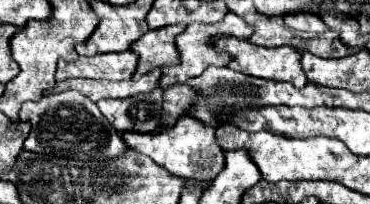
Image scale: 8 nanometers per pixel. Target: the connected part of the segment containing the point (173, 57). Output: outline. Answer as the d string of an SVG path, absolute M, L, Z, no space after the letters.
M171 25L171 27L151 29L143 35L143 39L137 39L131 45L131 49L139 55L139 67L135 77L141 77L155 67L179 63L179 53L175 51L175 37L181 31L183 31L181 25Z

